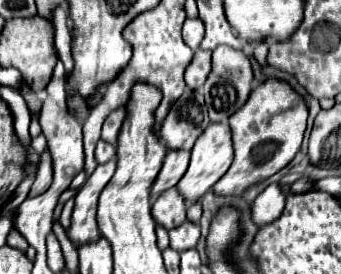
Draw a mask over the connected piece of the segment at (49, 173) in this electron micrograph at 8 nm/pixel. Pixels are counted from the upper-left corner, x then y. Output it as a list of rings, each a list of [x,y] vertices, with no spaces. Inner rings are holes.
[[[45,151],[41,155],[41,161],[39,161],[39,173],[37,173],[37,179],[29,191],[29,197],[37,197],[41,195],[43,191],[47,191],[47,187],[51,185],[51,179],[53,179],[53,165],[51,165],[51,157],[49,153]]]

